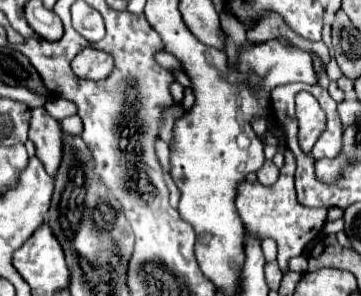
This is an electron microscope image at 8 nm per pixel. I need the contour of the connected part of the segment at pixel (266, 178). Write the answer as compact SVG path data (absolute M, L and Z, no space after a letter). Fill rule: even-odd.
M266 160L264 162L264 166L258 170L258 182L262 182L262 184L274 184L276 182L276 178L278 178L278 168L274 166L274 162L272 160Z

